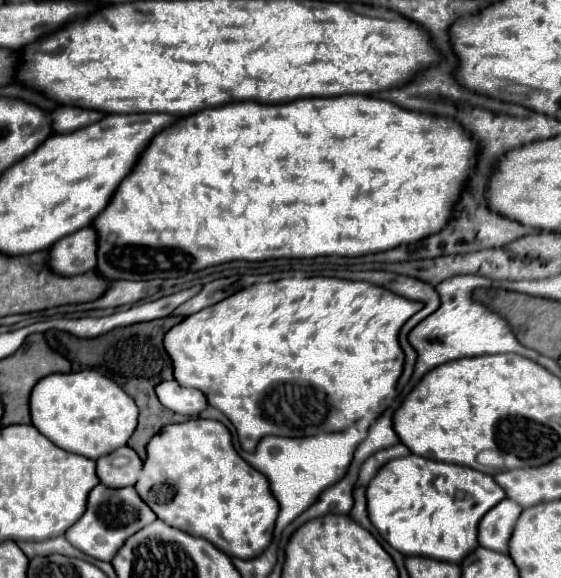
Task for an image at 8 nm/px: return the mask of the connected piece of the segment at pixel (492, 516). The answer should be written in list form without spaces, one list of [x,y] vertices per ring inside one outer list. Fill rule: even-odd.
[[[509,498],[501,500],[497,506],[493,506],[479,524],[479,544],[483,548],[507,552],[509,538],[513,534],[515,522],[523,508],[517,502],[511,502]]]

